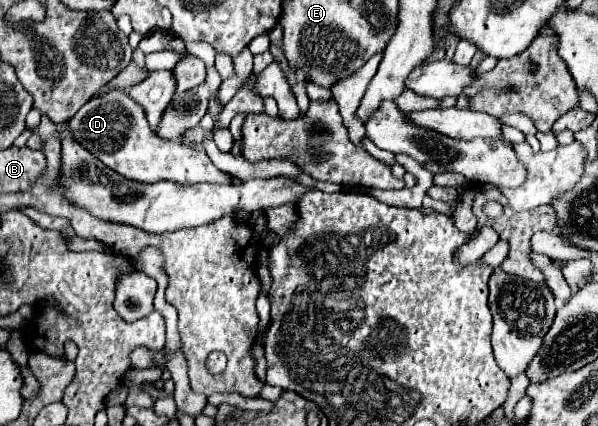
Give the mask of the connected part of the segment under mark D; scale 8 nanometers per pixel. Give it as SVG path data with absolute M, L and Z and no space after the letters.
M123 91L121 93L105 93L103 97L95 97L87 101L75 117L67 125L73 137L91 151L99 161L103 161L109 169L117 171L121 177L137 181L137 183L159 183L171 181L179 185L195 185L195 183L231 183L231 177L219 171L203 147L189 147L183 143L171 143L157 137L143 113L143 109Z

